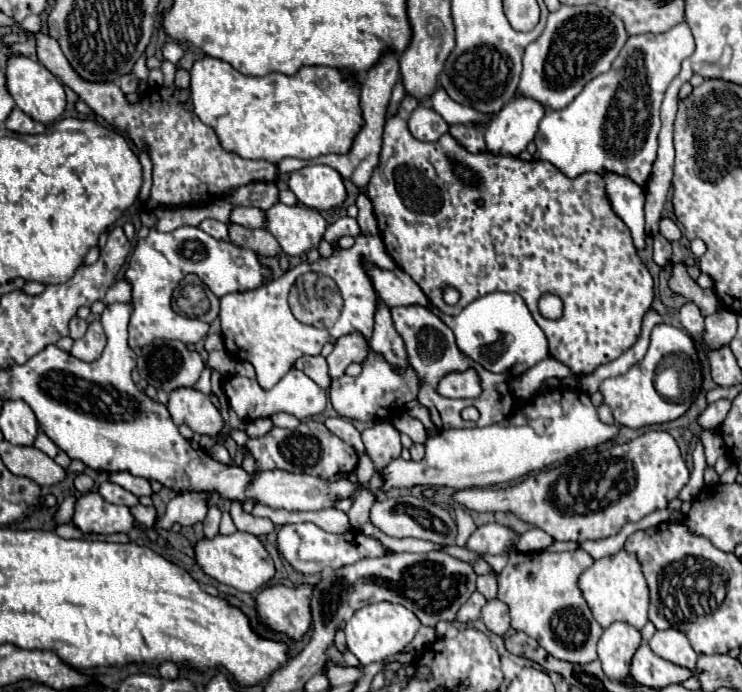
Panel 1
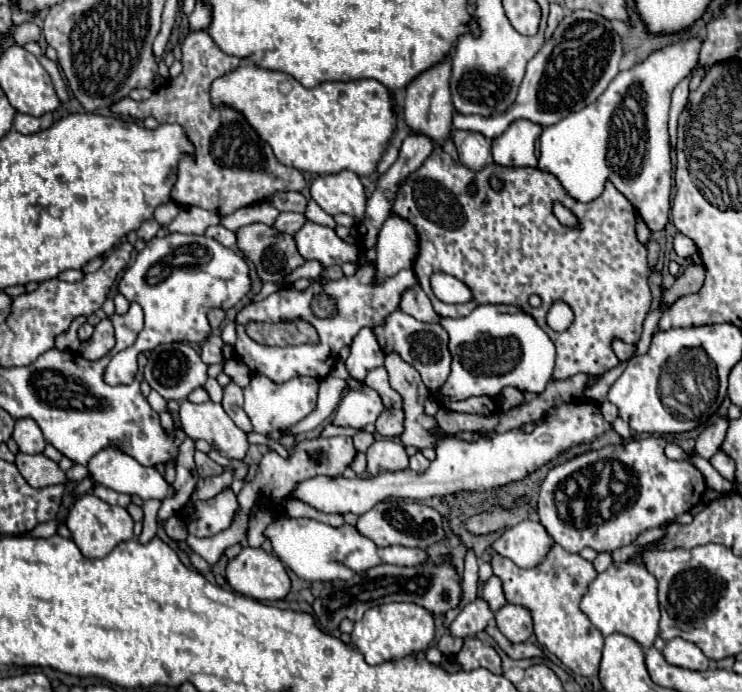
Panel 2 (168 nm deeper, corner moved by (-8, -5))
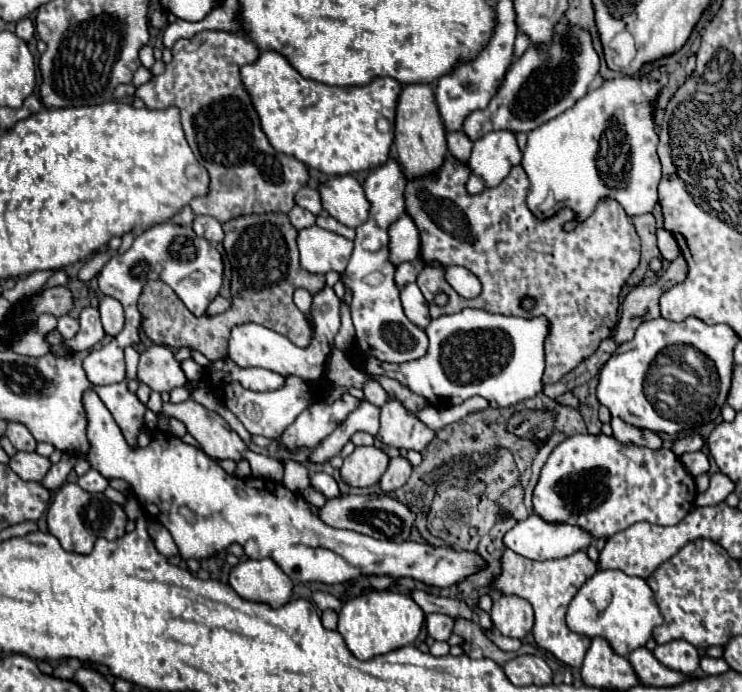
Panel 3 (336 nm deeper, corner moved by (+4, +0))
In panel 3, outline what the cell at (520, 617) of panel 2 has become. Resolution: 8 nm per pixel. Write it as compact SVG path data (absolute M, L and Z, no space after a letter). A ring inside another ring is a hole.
M496 596L490 616L494 628L510 638L522 640L534 626L532 606L520 596Z

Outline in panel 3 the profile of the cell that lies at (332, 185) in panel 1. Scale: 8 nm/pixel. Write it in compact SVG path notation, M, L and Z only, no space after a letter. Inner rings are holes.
M354 176L330 178L318 190L324 210L344 226L356 228L368 218L368 198L364 198L364 188Z

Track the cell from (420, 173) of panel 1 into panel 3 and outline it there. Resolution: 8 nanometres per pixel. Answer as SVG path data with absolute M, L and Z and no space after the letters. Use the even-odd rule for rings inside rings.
M446 156L442 168L434 176L416 178L406 184L406 208L412 216L416 228L420 230L422 250L420 254L424 260L432 262L438 260L444 266L464 266L468 268L482 284L482 292L476 298L462 298L444 278L442 268L426 266L416 284L422 290L424 298L430 302L430 316L440 318L444 314L456 314L464 308L480 308L488 310L492 314L502 316L520 316L520 318L536 318L546 316L548 322L552 322L552 330L546 338L546 370L544 370L544 384L556 384L564 374L572 372L582 360L592 356L598 348L598 344L610 336L614 326L618 324L618 294L632 274L632 270L640 262L640 238L628 218L624 214L624 208L616 200L602 200L594 214L576 226L572 232L564 232L562 224L568 220L574 220L574 212L564 208L556 216L538 220L528 210L524 198L528 192L528 176L522 166L514 166L512 172L496 186L486 188L478 196L470 196L466 192L466 180L470 176L470 168L462 162L458 162L454 156ZM438 290L444 290L450 296L450 302L446 306L432 304L434 294ZM522 298L534 298L534 308L526 310L522 308Z

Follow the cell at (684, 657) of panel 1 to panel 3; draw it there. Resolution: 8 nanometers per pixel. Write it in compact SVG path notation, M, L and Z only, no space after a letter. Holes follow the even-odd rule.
M672 640L668 644L656 646L654 656L666 668L682 672L682 674L694 674L700 668L698 650L692 644L688 644L686 640Z

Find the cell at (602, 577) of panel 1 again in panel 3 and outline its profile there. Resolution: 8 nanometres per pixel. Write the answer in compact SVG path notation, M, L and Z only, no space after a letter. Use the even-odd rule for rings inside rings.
M598 570L572 598L566 612L568 628L588 638L604 638L620 656L644 646L652 630L662 624L662 614L646 580L628 576L622 570Z

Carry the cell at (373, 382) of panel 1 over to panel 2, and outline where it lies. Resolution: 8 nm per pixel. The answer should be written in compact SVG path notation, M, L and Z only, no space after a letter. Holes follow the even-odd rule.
M362 383L360 389L348 389L346 395L342 397L336 409L334 425L364 429L366 425L374 423L382 411L384 403L378 391L372 391L372 387Z

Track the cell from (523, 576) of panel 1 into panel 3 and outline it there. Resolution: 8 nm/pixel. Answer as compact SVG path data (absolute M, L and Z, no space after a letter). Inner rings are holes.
M504 550L502 554L502 574L494 580L494 590L500 594L518 594L520 598L528 600L534 608L536 622L532 628L532 634L536 638L536 644L548 652L552 652L560 662L580 668L584 654L590 648L590 638L580 636L576 632L570 632L566 626L566 608L574 594L580 590L580 586L596 574L598 564L592 562L584 550L564 556L558 560L528 560L512 550Z

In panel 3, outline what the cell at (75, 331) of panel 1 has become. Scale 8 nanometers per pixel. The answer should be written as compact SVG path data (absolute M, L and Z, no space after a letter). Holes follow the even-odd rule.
M60 316L60 318L58 318L58 330L60 330L60 334L64 336L64 340L68 340L68 338L72 338L72 336L76 334L76 330L78 330L78 320L74 320L74 318L70 318L70 316Z

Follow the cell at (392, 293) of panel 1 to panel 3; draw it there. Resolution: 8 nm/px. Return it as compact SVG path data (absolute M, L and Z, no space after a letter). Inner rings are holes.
M416 284L404 286L400 290L400 300L402 300L402 308L408 320L420 328L426 328L430 322L430 314L428 314L428 302L424 294L420 292L420 288Z

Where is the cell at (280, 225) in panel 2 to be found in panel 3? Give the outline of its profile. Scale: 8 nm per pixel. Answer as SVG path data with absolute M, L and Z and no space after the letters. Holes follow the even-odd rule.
M294 206L294 208L288 212L288 216L290 216L290 222L292 222L298 230L302 230L302 228L308 228L308 226L314 226L314 224L316 224L316 216L314 216L312 212L308 212L308 210L304 210L304 208L300 208L300 206Z

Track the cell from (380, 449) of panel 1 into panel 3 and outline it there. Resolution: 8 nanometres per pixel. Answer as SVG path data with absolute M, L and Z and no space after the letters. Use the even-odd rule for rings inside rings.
M360 446L348 458L344 458L340 476L348 486L368 488L380 480L388 468L388 462L390 458L376 446Z

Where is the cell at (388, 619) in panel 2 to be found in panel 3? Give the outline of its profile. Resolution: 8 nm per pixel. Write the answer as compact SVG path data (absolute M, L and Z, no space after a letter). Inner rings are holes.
M384 590L384 592L360 594L356 598L346 600L342 604L338 618L338 632L344 636L346 646L358 660L370 660L374 656L382 656L402 646L414 644L422 624L424 624L424 612L408 594Z

